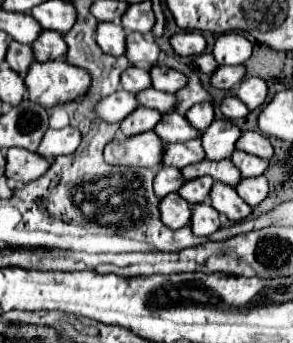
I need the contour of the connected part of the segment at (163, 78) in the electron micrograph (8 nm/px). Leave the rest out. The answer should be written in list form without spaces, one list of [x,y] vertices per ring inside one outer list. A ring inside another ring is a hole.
[[[152,66],[150,68],[150,78],[152,78],[152,86],[156,90],[162,90],[162,92],[176,92],[180,90],[184,84],[186,84],[186,76],[174,68],[168,68],[168,66]]]

